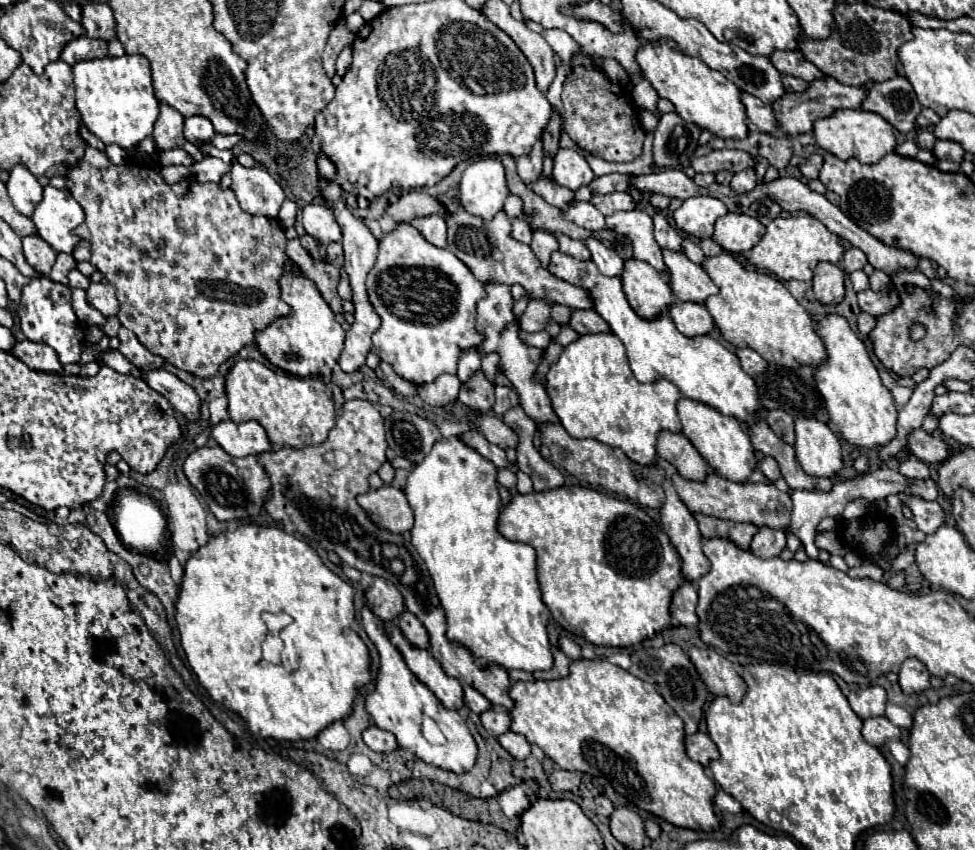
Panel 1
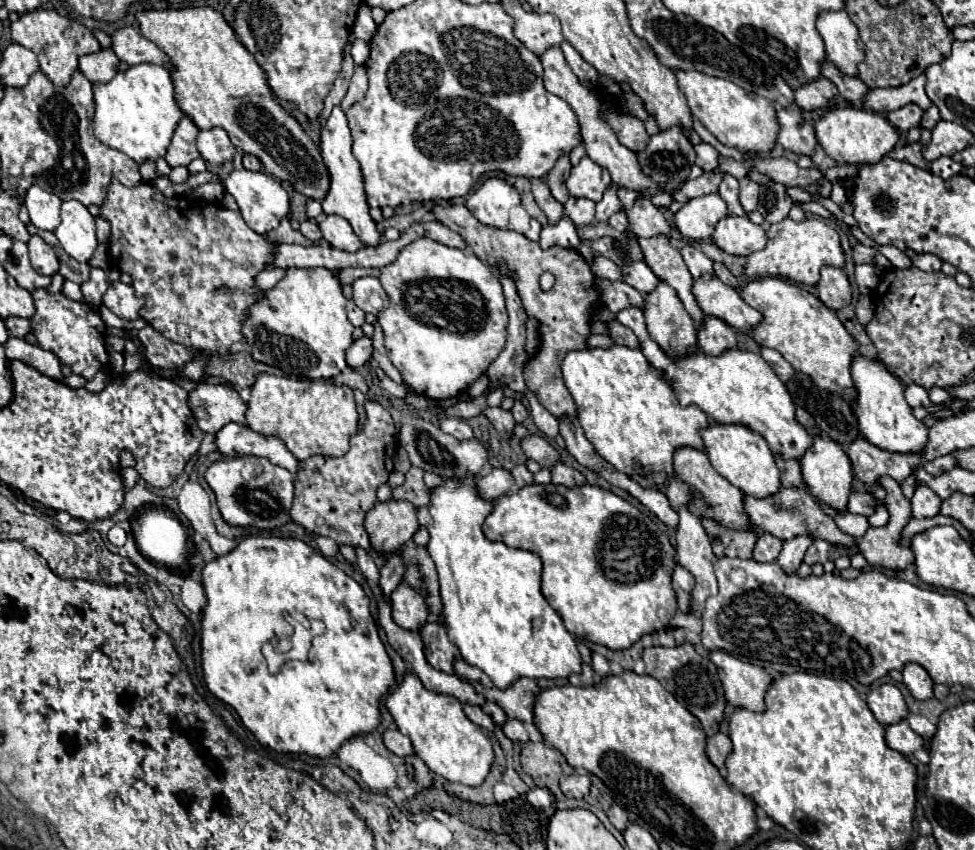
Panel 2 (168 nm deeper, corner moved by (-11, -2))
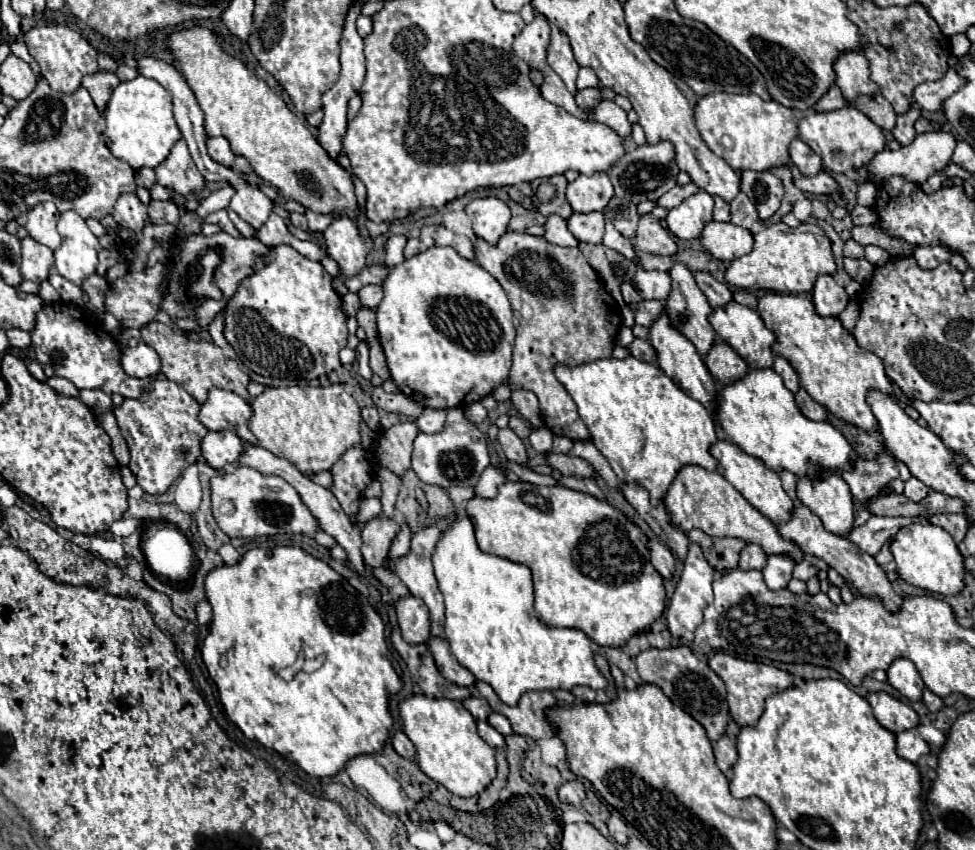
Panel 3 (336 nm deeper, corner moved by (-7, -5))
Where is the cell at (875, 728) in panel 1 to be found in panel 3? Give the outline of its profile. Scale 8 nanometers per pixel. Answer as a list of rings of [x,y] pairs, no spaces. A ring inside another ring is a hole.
[[[908,729],[896,735],[896,753],[912,763],[918,763],[920,757],[930,753],[928,743],[920,737],[918,729]]]

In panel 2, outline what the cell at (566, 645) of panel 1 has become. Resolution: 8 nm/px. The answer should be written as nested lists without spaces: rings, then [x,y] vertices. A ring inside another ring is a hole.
[[[592,654],[592,668],[594,668],[594,672],[598,674],[598,676],[610,676],[610,668],[608,668],[608,662],[606,662],[606,658],[604,656],[600,656],[600,654]]]

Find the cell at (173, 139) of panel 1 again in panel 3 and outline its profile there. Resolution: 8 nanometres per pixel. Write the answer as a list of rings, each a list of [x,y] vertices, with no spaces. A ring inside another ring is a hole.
[[[182,139],[174,145],[168,159],[160,167],[156,167],[156,183],[170,187],[184,197],[190,193],[200,193],[206,187],[206,179],[194,167],[188,147]]]

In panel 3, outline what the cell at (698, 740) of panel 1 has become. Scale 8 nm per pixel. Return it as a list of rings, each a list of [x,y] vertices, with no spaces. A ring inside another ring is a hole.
[[[722,735],[716,743],[714,743],[714,755],[716,755],[716,763],[720,767],[720,771],[730,777],[732,775],[732,767],[738,761],[738,751],[736,751],[736,743],[732,739],[728,739],[726,735]]]

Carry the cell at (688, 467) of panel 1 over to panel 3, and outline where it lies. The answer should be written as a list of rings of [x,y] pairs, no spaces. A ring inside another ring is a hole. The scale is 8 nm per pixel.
[[[698,465],[682,467],[668,489],[664,507],[670,513],[670,523],[674,523],[674,527],[682,529],[684,533],[694,527],[712,537],[738,537],[746,543],[760,545],[766,555],[786,555],[794,563],[798,563],[798,559],[804,555],[794,541],[784,539],[776,525],[758,513],[718,471],[706,471]]]

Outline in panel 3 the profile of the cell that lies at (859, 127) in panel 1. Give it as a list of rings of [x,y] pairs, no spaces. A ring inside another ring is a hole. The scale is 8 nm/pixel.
[[[846,105],[838,111],[828,111],[828,113],[812,111],[798,121],[798,129],[800,129],[800,139],[816,155],[822,157],[826,171],[832,171],[832,173],[846,173],[848,169],[860,169],[862,165],[870,163],[870,159],[886,147],[886,137],[882,129],[852,105]]]

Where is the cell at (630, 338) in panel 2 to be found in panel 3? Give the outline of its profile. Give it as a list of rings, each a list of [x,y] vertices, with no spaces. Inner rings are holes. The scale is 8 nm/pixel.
[[[634,339],[634,343],[628,349],[630,349],[632,357],[636,357],[640,361],[646,361],[646,363],[654,363],[656,361],[656,349],[646,339]]]

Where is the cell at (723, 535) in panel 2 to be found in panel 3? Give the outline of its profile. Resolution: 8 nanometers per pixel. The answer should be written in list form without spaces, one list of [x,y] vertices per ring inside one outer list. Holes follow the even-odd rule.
[[[692,529],[686,533],[692,543],[698,543],[706,561],[716,569],[716,571],[732,571],[738,567],[738,555],[742,547],[746,545],[742,539],[736,537],[710,537],[700,529]]]

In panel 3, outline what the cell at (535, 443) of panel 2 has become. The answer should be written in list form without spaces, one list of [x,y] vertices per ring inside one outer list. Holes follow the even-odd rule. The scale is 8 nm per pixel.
[[[552,453],[546,457],[546,463],[550,463],[554,469],[558,469],[566,477],[594,477],[594,467],[584,461],[582,457],[570,457],[570,455],[558,455]]]

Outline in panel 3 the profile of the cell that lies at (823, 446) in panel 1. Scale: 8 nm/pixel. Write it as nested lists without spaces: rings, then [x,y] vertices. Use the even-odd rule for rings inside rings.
[[[832,475],[824,481],[812,481],[808,477],[798,479],[798,499],[814,515],[818,515],[826,531],[846,537],[854,525],[854,501],[846,481],[840,475]]]

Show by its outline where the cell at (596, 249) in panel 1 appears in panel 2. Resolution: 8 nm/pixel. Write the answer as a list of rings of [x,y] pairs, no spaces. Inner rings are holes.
[[[632,262],[632,264],[626,264],[622,268],[622,280],[626,284],[630,284],[632,288],[636,288],[638,292],[642,294],[648,294],[652,292],[656,286],[658,286],[658,278],[656,274],[646,266],[646,262]]]

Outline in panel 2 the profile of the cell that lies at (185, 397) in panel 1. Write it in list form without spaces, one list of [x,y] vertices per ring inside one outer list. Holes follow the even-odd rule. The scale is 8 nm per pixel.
[[[200,382],[192,392],[188,392],[188,398],[194,420],[202,432],[216,434],[222,426],[230,422],[246,422],[246,404],[240,400],[238,392],[228,386],[212,386]]]

